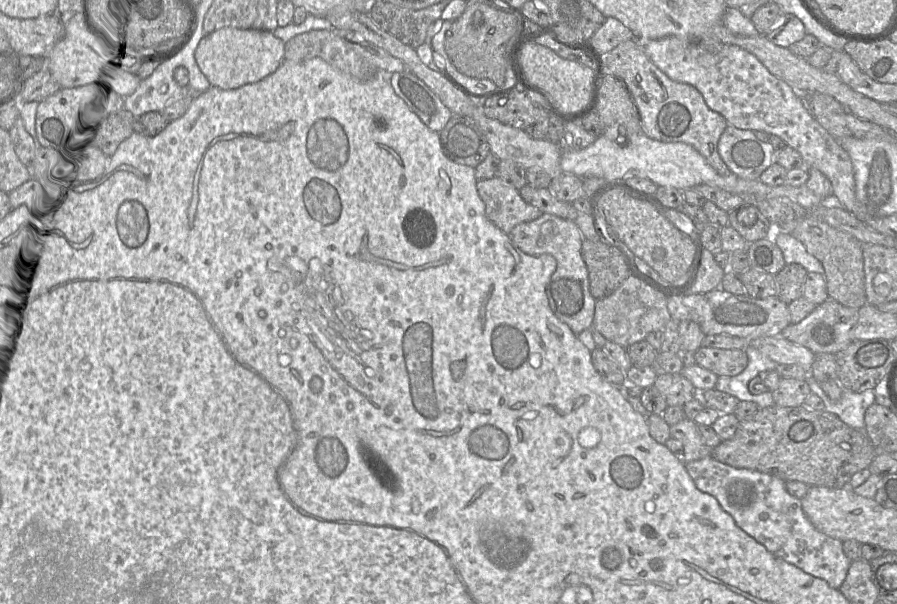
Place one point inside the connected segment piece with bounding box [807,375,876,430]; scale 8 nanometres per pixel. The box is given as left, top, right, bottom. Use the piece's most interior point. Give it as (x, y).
(851, 407)

